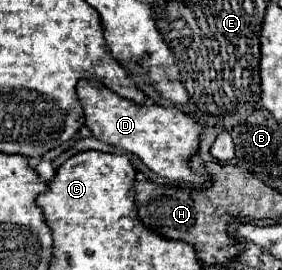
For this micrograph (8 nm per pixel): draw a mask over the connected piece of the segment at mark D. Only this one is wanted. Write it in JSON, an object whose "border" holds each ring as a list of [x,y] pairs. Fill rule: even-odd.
{"border":[[[80,81],[78,97],[84,105],[86,127],[94,133],[96,139],[126,149],[128,153],[138,155],[146,167],[150,167],[156,175],[174,179],[174,181],[190,181],[202,183],[204,179],[190,169],[190,159],[198,153],[204,125],[188,117],[176,107],[160,107],[160,105],[138,105],[130,99],[124,99],[110,91],[108,87],[92,81]]]}

